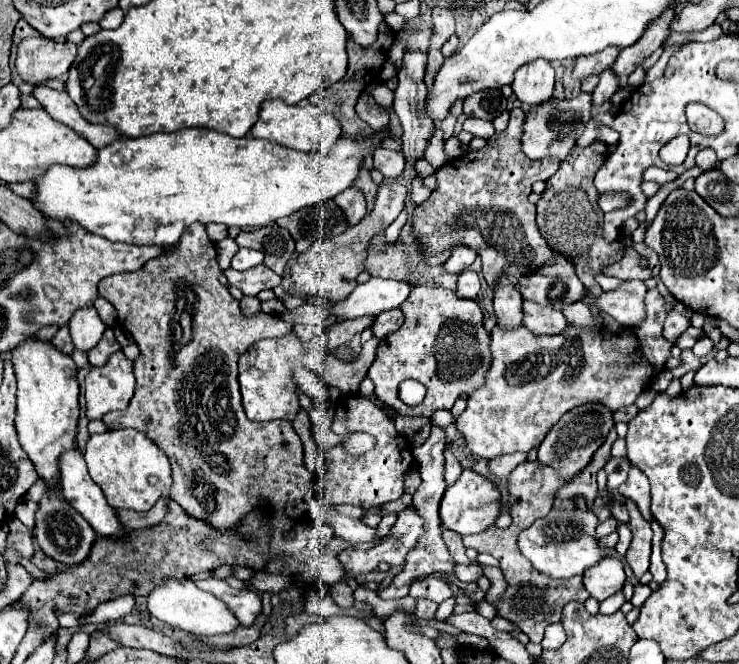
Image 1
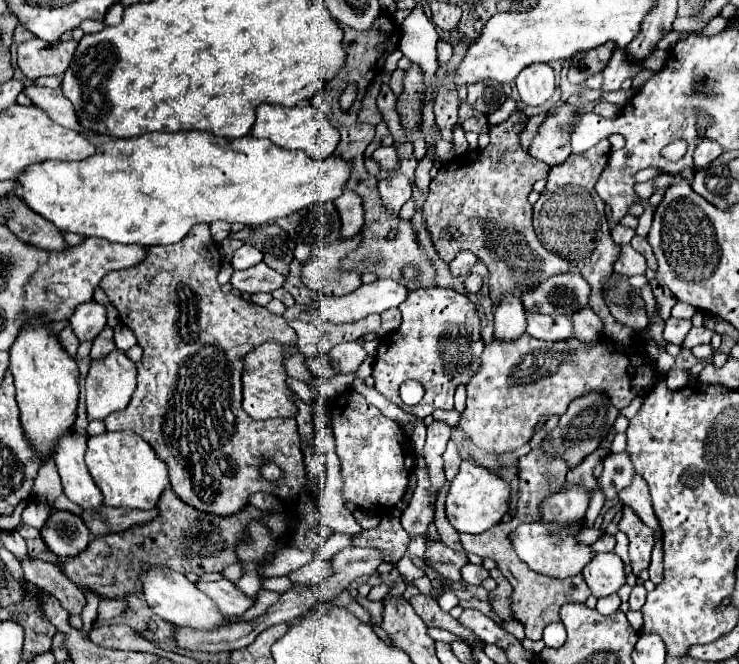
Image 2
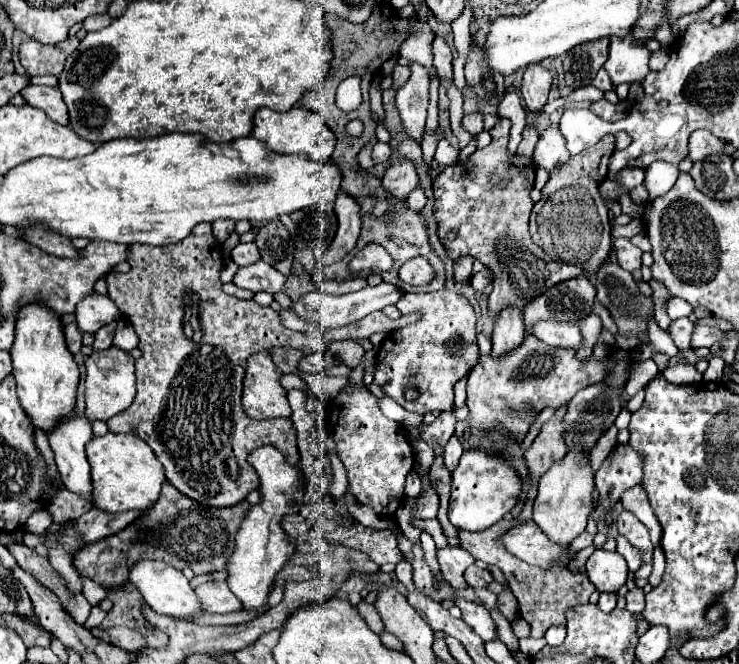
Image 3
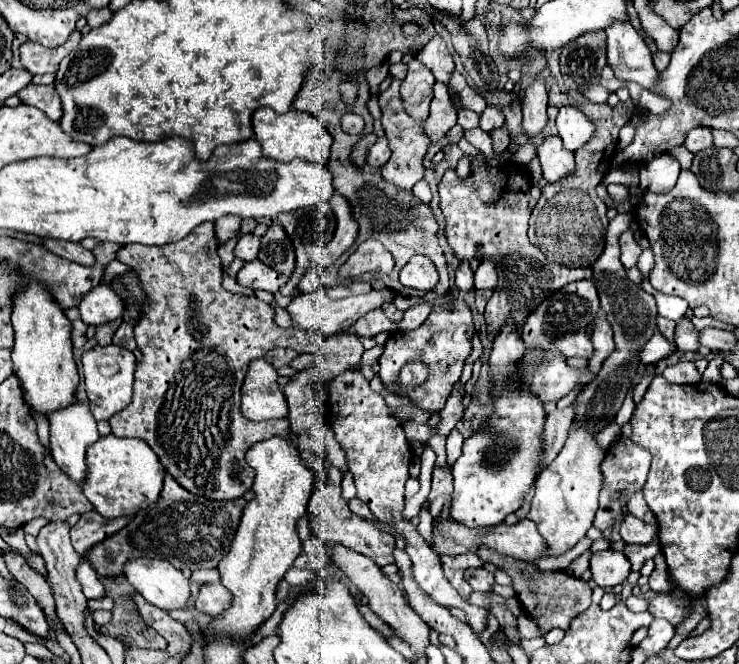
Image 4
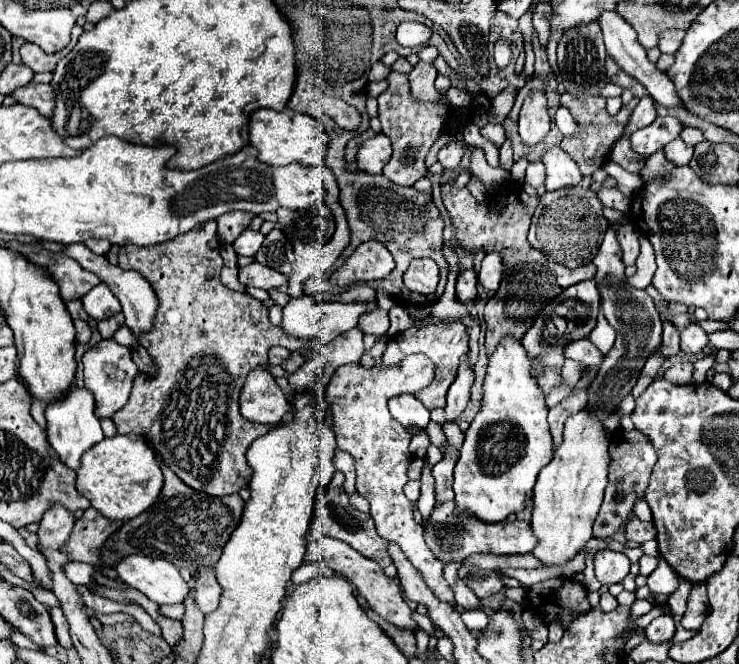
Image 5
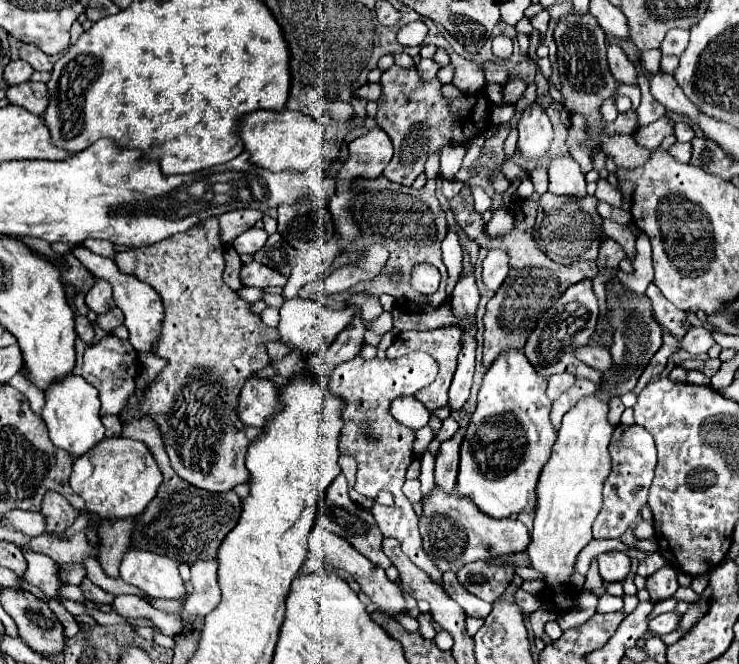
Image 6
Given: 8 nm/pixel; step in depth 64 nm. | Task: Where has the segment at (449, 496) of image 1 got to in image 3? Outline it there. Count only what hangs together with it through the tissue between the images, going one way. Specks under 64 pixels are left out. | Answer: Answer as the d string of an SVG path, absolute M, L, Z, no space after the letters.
M466 448L456 470L452 472L448 518L458 530L486 530L492 524L500 522L504 514L508 514L516 506L518 496L522 492L522 484L524 480L514 468L514 464L498 450L494 452L486 448Z

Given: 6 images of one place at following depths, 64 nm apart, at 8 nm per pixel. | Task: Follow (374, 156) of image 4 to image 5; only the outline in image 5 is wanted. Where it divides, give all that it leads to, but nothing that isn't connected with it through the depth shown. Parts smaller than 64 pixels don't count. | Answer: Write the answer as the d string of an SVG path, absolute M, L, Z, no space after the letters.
M382 132L364 140L356 152L356 170L366 174L382 174L392 156L392 144Z

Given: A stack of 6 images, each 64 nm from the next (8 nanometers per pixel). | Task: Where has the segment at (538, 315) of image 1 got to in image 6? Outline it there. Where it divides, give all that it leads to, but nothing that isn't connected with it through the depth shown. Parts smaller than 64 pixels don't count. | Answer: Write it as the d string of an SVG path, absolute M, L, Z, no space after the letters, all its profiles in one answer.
M588 344L588 348L580 348L576 352L576 358L580 358L584 364L592 366L594 370L600 370L600 372L608 372L608 368L612 368L612 356L610 356L610 350L608 348L602 348L598 344Z

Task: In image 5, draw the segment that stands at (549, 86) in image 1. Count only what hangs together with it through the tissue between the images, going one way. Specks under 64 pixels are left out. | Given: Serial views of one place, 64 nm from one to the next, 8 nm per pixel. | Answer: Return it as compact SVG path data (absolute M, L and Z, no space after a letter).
M544 90L532 92L520 110L518 118L518 134L526 146L540 144L550 132L550 116L546 108Z

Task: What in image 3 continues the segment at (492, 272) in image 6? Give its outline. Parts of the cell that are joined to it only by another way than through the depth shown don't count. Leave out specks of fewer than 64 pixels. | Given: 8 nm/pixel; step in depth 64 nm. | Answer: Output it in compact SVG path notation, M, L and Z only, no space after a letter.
M484 268L484 270L480 270L478 274L474 274L472 276L472 280L470 280L470 286L476 290L476 292L482 292L488 284L492 284L492 270L490 268Z

